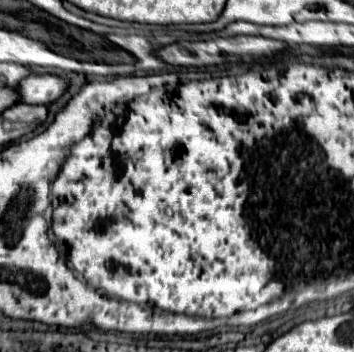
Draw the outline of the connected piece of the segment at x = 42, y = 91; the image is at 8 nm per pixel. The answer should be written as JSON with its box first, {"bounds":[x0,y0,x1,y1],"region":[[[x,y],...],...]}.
{"bounds":[18,74,68,104],"region":[[[30,74],[18,84],[20,100],[26,104],[52,104],[68,90],[68,82],[56,74]]]}

